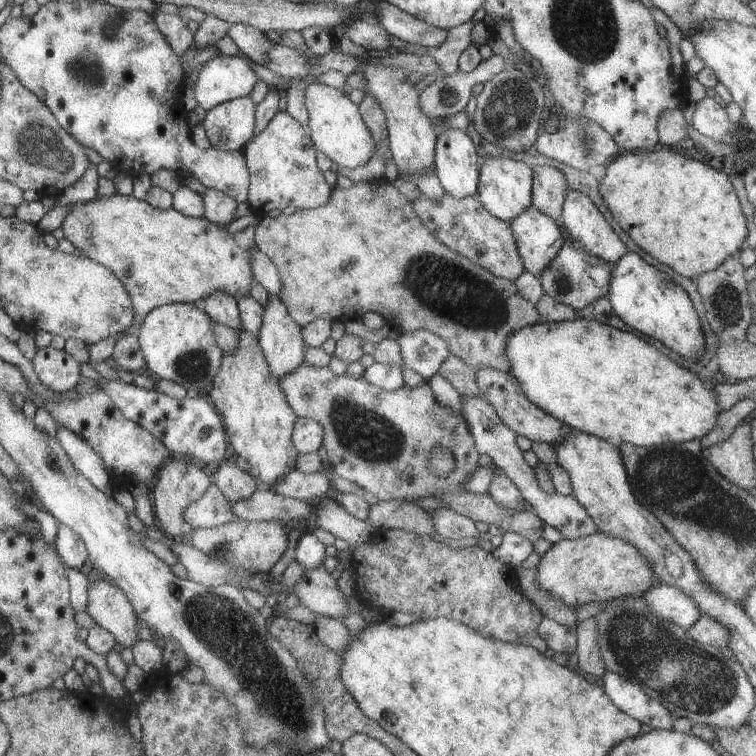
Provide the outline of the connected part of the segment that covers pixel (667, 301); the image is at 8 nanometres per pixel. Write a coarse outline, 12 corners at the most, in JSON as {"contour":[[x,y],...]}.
{"contour":[[631,251],[606,298],[631,330],[697,362],[703,331],[681,286]]}

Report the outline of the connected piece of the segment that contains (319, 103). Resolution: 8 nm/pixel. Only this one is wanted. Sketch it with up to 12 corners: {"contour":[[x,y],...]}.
{"contour":[[312,82],[309,132],[337,165],[357,168],[376,141],[344,91]]}

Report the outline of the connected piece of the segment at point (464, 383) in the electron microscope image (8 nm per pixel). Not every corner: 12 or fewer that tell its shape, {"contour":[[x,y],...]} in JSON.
{"contour":[[454,354],[437,368],[461,396],[481,397],[475,371]]}

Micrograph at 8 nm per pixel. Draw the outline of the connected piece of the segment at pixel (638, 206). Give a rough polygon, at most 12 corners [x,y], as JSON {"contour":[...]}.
{"contour":[[658,145],[598,180],[641,250],[694,279],[744,247],[728,176]]}

